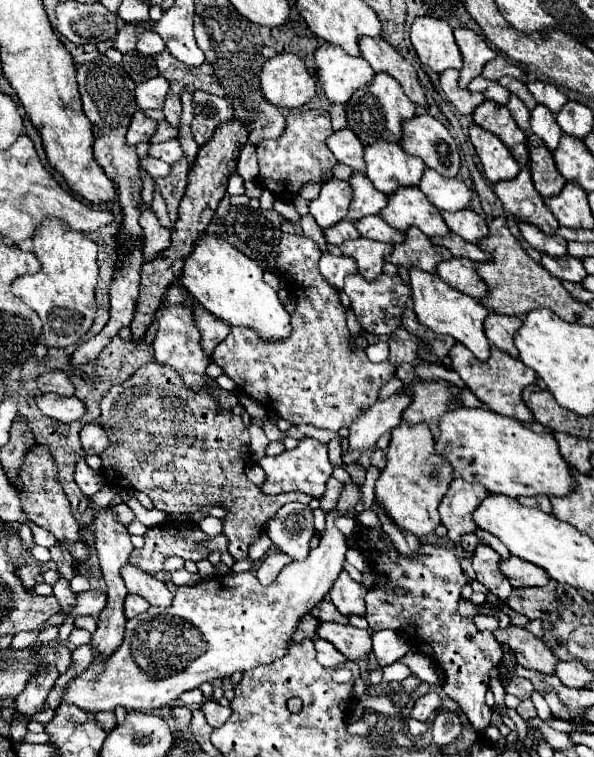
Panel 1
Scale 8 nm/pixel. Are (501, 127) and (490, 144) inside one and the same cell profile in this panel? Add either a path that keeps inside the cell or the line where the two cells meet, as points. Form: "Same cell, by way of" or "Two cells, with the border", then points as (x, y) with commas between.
Two cells, with the border (473, 124), (479, 125), (482, 129), (487, 129), (496, 137), (499, 137), (504, 142), (504, 145), (508, 147), (510, 153), (516, 158), (521, 168)

